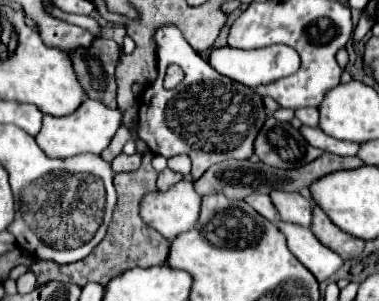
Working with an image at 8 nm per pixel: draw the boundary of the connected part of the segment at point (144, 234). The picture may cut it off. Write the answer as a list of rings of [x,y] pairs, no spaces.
[[[145,151],[141,155],[141,167],[137,171],[131,173],[119,173],[113,179],[115,191],[117,191],[117,205],[113,211],[113,221],[107,227],[107,235],[105,239],[95,247],[95,251],[91,251],[91,255],[87,255],[87,259],[81,259],[79,263],[69,263],[69,265],[59,265],[55,261],[45,261],[45,259],[37,259],[31,265],[31,271],[37,277],[37,283],[43,285],[47,281],[73,281],[77,285],[87,285],[89,281],[95,281],[99,285],[107,285],[113,277],[121,275],[127,269],[133,267],[153,267],[153,265],[163,265],[167,261],[167,251],[169,251],[169,241],[159,235],[159,231],[147,227],[139,215],[139,201],[147,191],[155,191],[157,185],[157,171],[151,165],[153,153]]]

